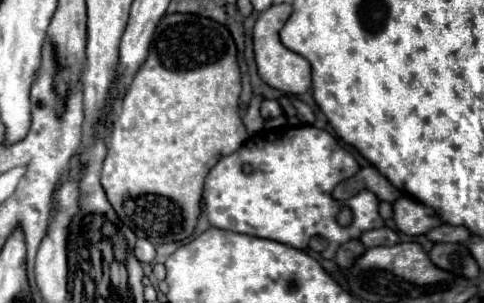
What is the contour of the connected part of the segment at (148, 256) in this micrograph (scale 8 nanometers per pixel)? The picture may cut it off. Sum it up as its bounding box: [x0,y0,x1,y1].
[133,239,155,263]

